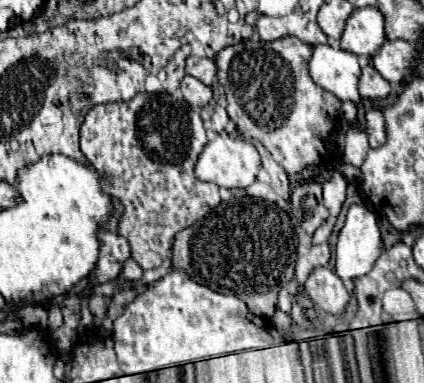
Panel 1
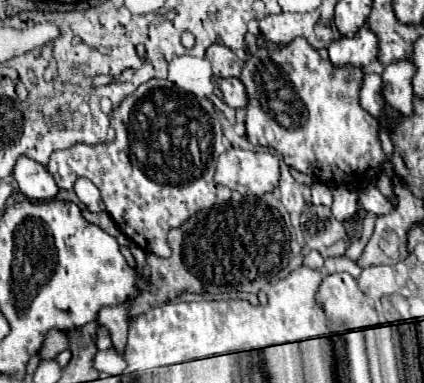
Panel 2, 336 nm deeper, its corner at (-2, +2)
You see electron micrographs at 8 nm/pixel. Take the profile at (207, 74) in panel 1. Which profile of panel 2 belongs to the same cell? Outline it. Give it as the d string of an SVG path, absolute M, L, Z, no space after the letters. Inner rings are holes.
M210 46L206 50L206 58L212 62L212 72L218 78L230 78L230 76L240 76L240 70L244 62L226 46Z

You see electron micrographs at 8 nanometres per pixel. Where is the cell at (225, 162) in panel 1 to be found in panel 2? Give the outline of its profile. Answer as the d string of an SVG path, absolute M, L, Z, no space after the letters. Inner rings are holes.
M230 148L218 158L214 180L218 184L228 186L230 190L238 190L240 194L262 196L264 192L272 192L278 186L278 176L280 176L280 164L272 152L268 152L268 150L250 152L250 150L242 150L242 148Z

